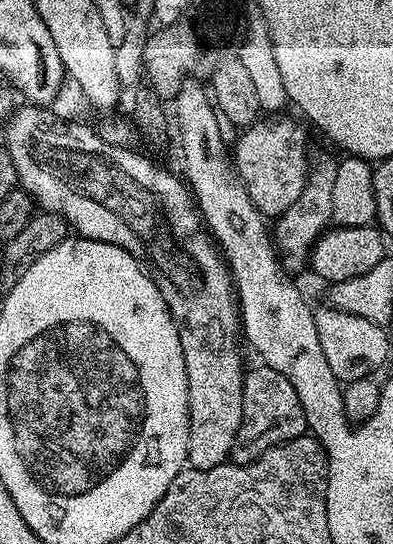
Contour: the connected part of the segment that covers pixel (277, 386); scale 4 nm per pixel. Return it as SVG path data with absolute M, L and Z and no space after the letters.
M262 365L248 370L243 376L244 401L243 416L240 428L233 441L230 462L253 463L265 452L280 447L308 430L307 418L301 409L301 401L297 401L297 393L293 385L281 377L273 369Z

